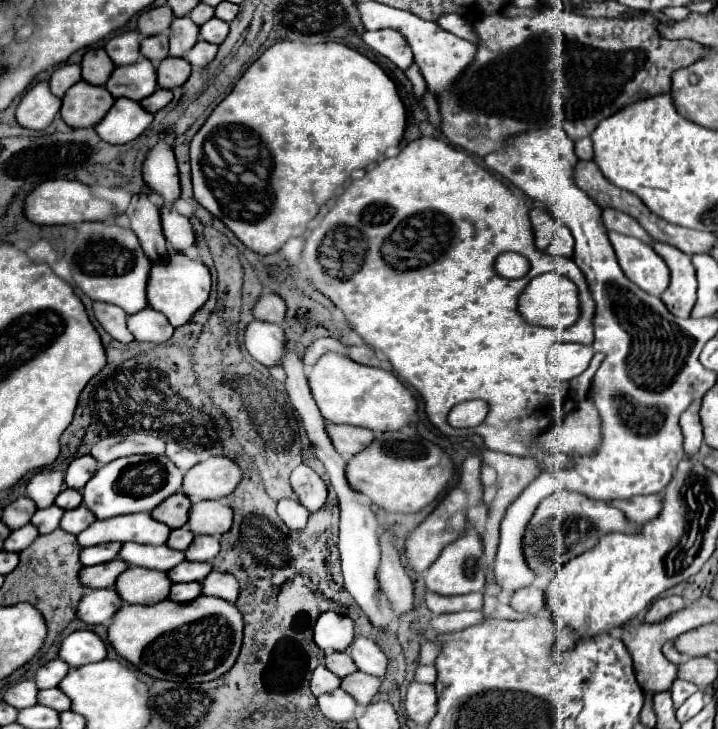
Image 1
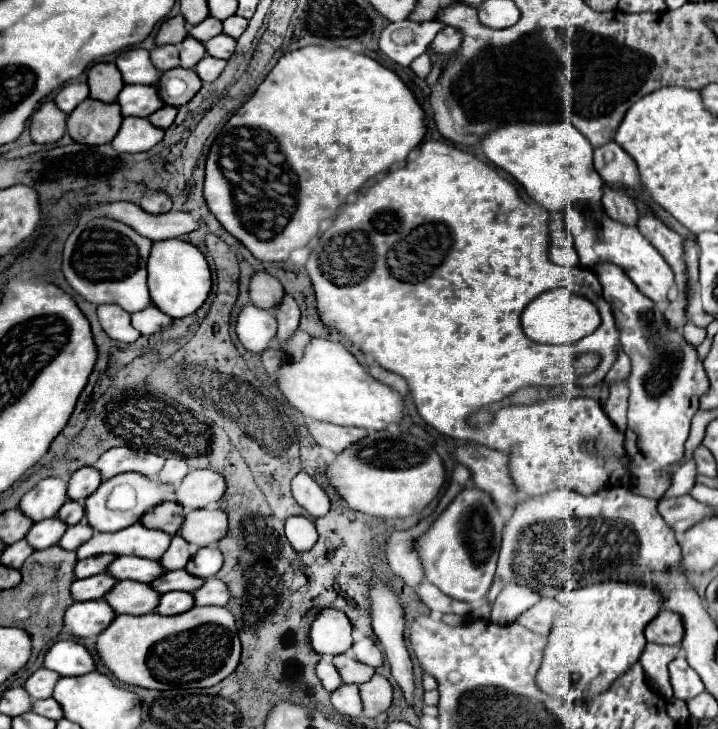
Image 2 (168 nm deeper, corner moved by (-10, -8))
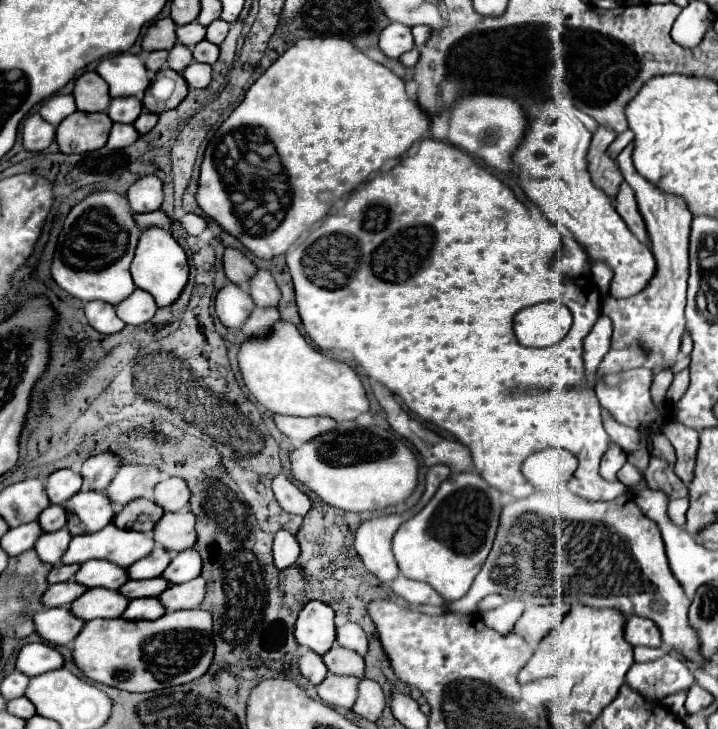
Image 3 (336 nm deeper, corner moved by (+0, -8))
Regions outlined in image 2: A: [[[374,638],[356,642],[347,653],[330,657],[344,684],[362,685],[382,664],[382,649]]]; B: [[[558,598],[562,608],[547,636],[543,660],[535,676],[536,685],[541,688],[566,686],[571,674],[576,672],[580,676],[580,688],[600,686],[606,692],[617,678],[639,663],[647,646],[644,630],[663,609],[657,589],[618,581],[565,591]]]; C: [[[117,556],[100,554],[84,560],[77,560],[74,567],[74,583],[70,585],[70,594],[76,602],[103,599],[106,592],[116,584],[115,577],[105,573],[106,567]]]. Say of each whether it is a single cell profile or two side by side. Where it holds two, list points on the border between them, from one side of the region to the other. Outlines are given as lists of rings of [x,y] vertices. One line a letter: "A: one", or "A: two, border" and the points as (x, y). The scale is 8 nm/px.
A: two, border (348, 652), (361, 661), (374, 669)
B: one
C: two, border (104, 573), (95, 573), (88, 577), (75, 579)

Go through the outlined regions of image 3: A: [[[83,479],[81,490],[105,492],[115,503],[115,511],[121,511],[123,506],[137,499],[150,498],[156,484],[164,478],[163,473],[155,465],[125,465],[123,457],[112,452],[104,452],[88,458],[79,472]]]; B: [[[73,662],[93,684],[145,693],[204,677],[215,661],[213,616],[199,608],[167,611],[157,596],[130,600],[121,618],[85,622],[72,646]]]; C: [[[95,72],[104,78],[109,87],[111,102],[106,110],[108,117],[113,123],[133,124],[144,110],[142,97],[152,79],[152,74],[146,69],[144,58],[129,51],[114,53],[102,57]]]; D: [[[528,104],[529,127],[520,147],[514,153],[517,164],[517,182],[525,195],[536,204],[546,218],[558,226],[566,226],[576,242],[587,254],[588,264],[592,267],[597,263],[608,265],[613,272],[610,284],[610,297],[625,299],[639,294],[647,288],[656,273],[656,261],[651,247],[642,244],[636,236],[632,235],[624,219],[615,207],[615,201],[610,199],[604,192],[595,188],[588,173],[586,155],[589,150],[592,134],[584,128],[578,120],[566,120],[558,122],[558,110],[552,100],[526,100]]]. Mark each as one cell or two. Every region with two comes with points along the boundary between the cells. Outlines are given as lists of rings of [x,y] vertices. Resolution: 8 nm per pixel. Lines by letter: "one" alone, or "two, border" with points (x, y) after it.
A: two, border (124, 464), (115, 473), (105, 491)
B: two, border (166, 610), (162, 615), (154, 619), (136, 620), (122, 617)
C: two, border (111, 98), (119, 95), (135, 95), (141, 98)
D: one

